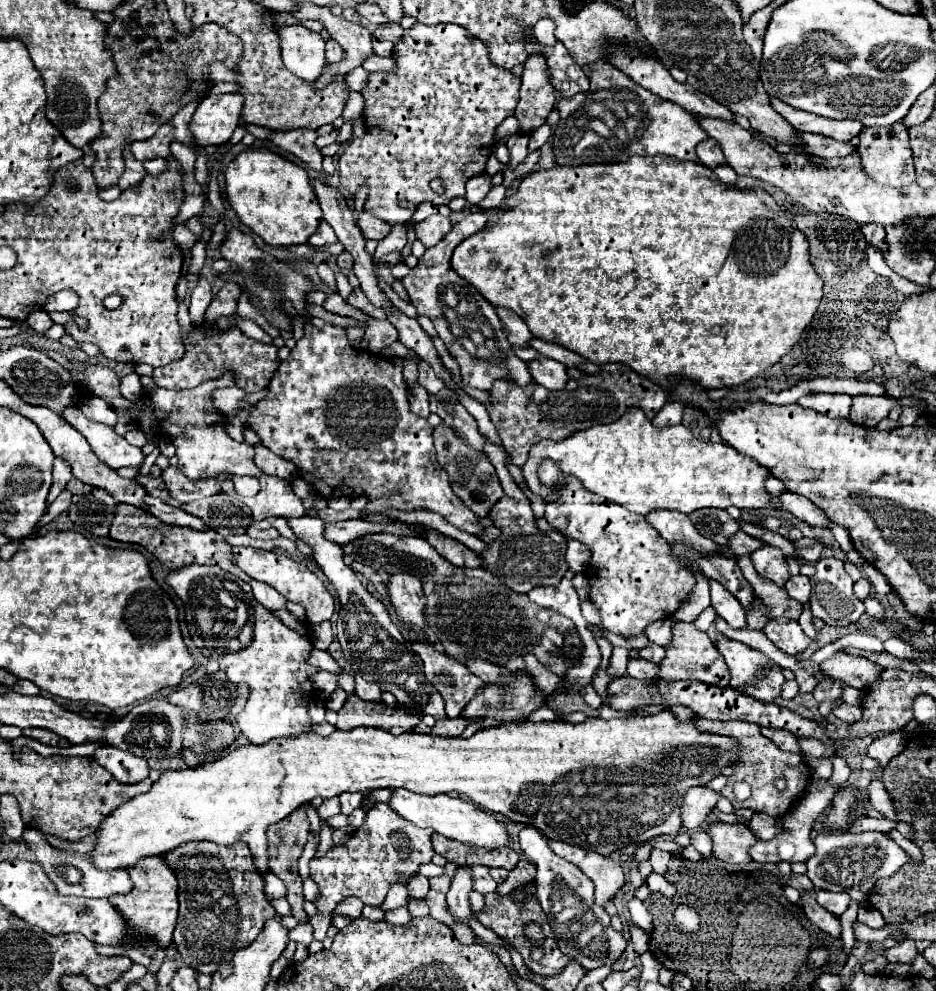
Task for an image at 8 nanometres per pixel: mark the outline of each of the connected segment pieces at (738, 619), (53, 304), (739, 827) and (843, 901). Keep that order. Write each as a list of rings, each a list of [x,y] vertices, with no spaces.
[[[710,582],[710,596],[712,608],[720,618],[724,618],[736,630],[746,626],[746,610],[740,606],[734,594],[728,594],[728,590],[720,582]]]
[[[62,290],[58,294],[52,294],[52,298],[48,298],[46,302],[46,310],[48,312],[70,312],[78,306],[78,298],[76,298],[76,292],[72,290]]]
[[[718,822],[706,830],[714,842],[714,856],[728,864],[750,864],[748,848],[752,848],[758,838],[746,824],[724,824]]]
[[[816,890],[816,900],[818,900],[828,912],[832,912],[834,916],[842,916],[844,910],[846,910],[848,904],[850,904],[848,894],[844,894],[844,892],[836,894],[836,892],[828,892],[828,890]]]

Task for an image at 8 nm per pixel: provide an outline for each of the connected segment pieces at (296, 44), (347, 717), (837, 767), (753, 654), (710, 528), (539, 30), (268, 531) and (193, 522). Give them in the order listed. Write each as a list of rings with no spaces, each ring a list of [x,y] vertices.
[[[302,24],[280,26],[278,36],[284,66],[304,80],[316,80],[322,74],[322,66],[326,62],[324,38]]]
[[[348,696],[344,706],[338,712],[336,726],[340,730],[352,730],[358,726],[374,726],[388,730],[390,734],[402,734],[410,732],[420,718],[410,716],[404,708],[388,708],[382,702],[364,702],[358,696]]]
[[[838,756],[832,758],[832,762],[834,762],[834,772],[832,772],[832,776],[828,778],[828,784],[842,788],[842,786],[846,784],[848,776],[850,776],[850,768],[848,768],[848,764],[846,764],[844,760],[840,760]]]
[[[720,640],[716,648],[730,668],[730,688],[762,702],[780,698],[782,684],[786,682],[780,666],[770,664],[762,652],[736,640]]]
[[[720,508],[694,510],[690,514],[690,520],[696,526],[696,530],[700,530],[700,534],[704,534],[706,538],[712,538],[716,544],[722,544],[722,546],[726,546],[730,538],[740,530],[738,522],[730,518],[726,510],[720,510]]]
[[[540,20],[534,26],[534,36],[540,46],[554,46],[556,36],[554,36],[554,22],[552,20]]]
[[[268,520],[252,522],[252,526],[246,530],[246,534],[248,534],[250,538],[260,538],[260,540],[274,540],[274,538],[280,538],[280,532],[278,532]]]
[[[148,496],[146,504],[150,506],[148,512],[154,514],[156,518],[160,518],[164,524],[188,526],[188,528],[194,528],[194,530],[208,530],[208,526],[204,526],[204,522],[200,522],[200,518],[196,518],[196,516],[192,516],[192,514],[180,510],[180,508],[168,506],[168,504],[164,504],[162,500],[158,500],[154,496]]]

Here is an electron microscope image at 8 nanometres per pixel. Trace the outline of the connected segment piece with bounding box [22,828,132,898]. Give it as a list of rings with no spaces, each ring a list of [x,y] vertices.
[[[26,828],[22,834],[22,840],[30,844],[30,848],[36,854],[36,862],[40,862],[40,866],[44,868],[44,872],[48,874],[48,878],[56,884],[60,894],[68,894],[68,896],[84,896],[84,898],[110,898],[114,894],[128,894],[132,892],[132,880],[126,874],[126,870],[114,870],[114,872],[100,872],[96,870],[90,860],[86,856],[74,856],[62,850],[52,848],[40,830],[34,828]]]

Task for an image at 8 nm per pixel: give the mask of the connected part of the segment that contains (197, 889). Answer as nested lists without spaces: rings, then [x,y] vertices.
[[[188,842],[168,852],[164,858],[180,882],[180,914],[174,944],[190,968],[212,974],[220,964],[230,962],[236,950],[250,946],[264,930],[266,920],[276,918],[276,910],[264,898],[264,878],[256,870],[244,842],[232,846]]]

